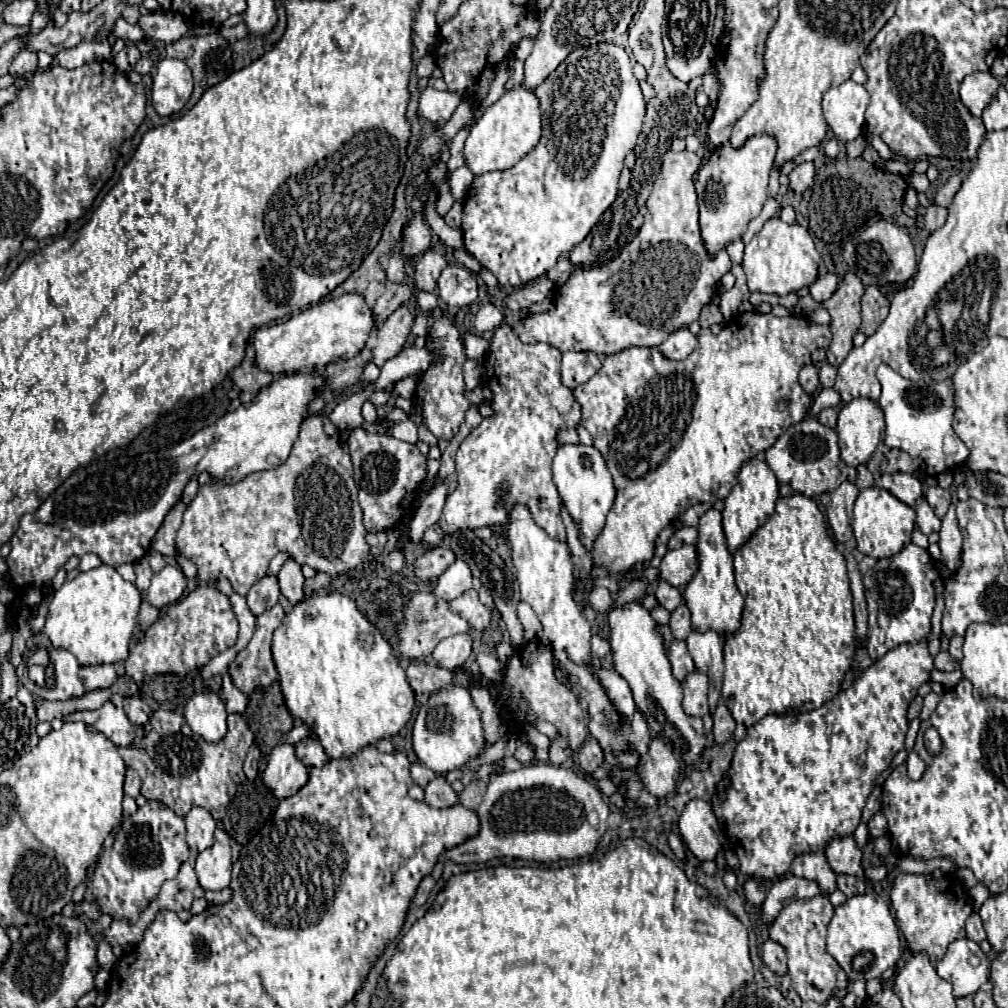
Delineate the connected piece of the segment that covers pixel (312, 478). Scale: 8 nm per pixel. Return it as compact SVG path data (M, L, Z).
M312 415L304 419L290 457L280 467L250 473L238 483L200 485L196 497L184 511L182 525L176 533L176 551L198 567L200 579L216 581L226 577L232 589L244 597L248 589L266 575L268 563L278 551L288 553L300 565L310 565L332 577L344 575L358 567L370 551L364 539L366 529L362 525L358 489L352 477L353 464L350 455L340 447L340 431L326 415Z

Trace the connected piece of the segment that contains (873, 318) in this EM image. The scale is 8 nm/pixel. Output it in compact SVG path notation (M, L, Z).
M876 285L868 287L866 293L862 295L862 325L860 325L860 331L864 335L872 335L880 327L880 323L886 319L888 307L890 307L890 301L882 295L882 291Z

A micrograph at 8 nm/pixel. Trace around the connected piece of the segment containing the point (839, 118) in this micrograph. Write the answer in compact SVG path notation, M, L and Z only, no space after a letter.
M852 79L826 91L822 115L838 141L846 143L864 133L864 111L868 101L870 95L864 85L858 85Z

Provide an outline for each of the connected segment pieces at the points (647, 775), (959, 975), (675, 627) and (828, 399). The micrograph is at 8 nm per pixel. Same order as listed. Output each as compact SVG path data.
M650 741L648 761L642 767L642 783L650 795L656 799L666 797L676 789L680 777L680 763L676 761L672 749L660 741Z
M956 939L948 945L946 955L936 965L938 975L952 983L954 997L974 995L990 975L990 963L978 943L970 939Z
M682 603L678 609L672 611L672 617L670 617L670 629L674 633L674 637L678 641L684 641L688 637L688 633L692 631L692 623L690 623L690 611L688 607Z
M834 388L822 389L820 394L815 398L812 403L809 418L818 418L820 411L828 407L837 407L840 405L841 399L839 393Z

